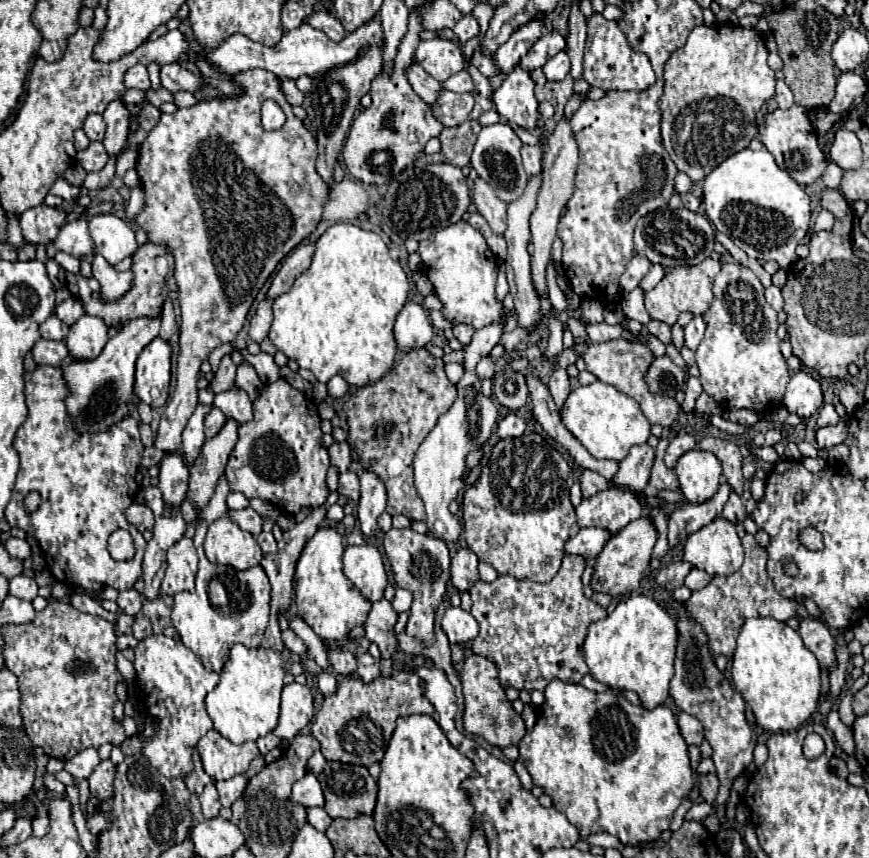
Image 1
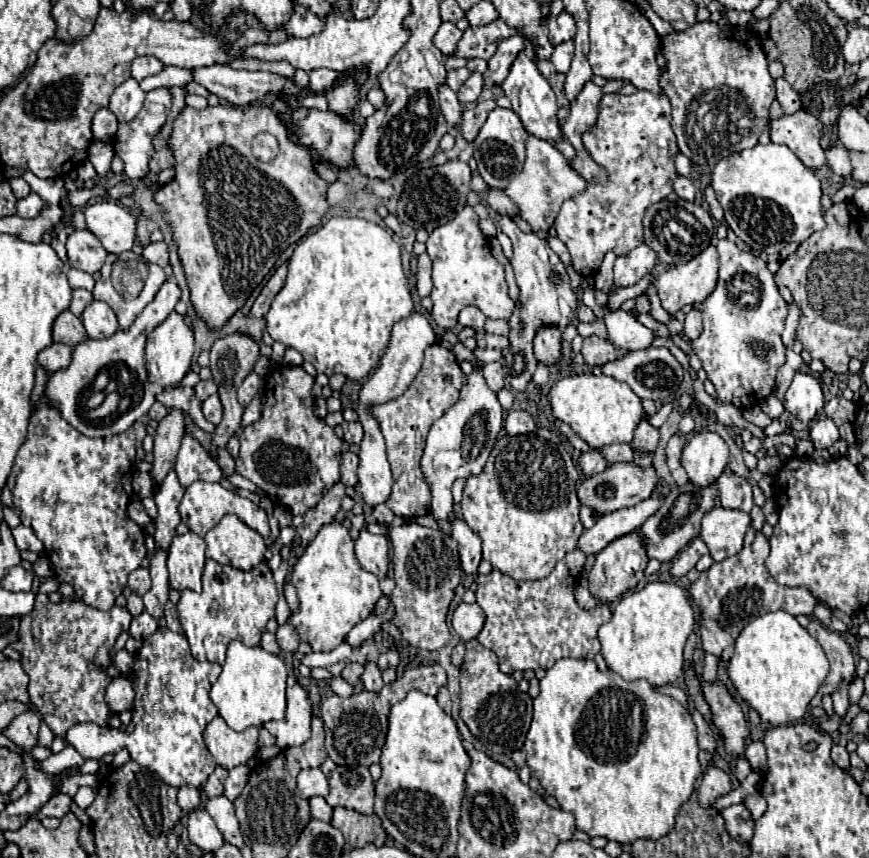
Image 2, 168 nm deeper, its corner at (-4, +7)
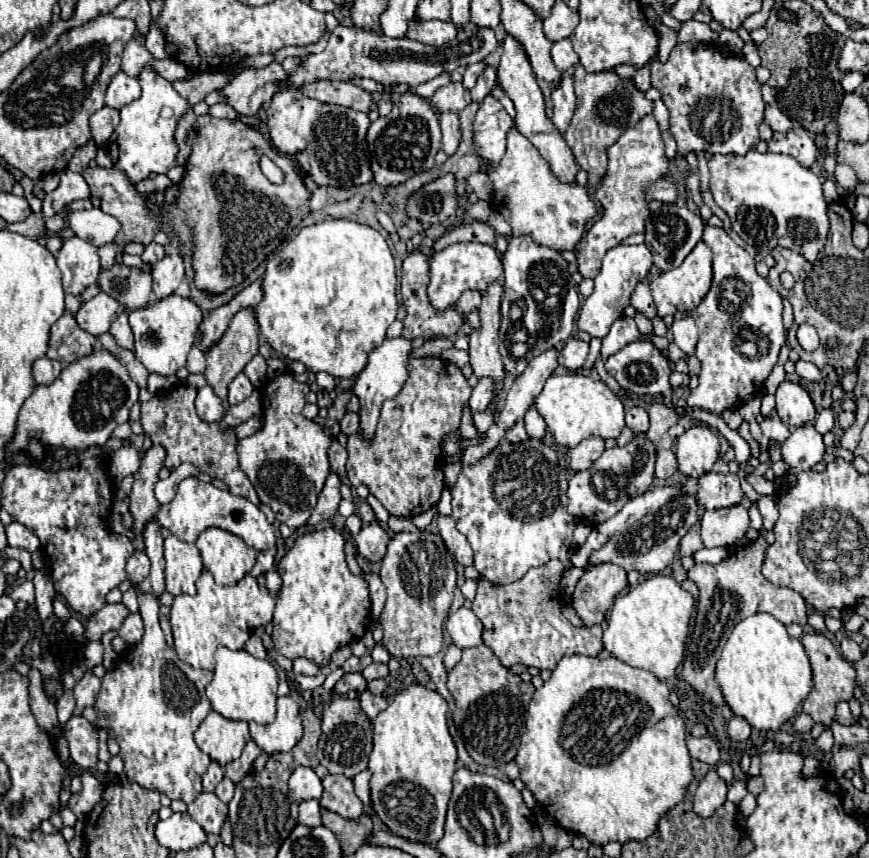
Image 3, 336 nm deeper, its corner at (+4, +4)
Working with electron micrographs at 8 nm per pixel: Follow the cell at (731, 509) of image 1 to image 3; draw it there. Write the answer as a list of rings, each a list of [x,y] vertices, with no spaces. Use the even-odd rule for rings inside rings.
[[[706,473],[698,479],[698,503],[706,509],[722,509],[738,505],[744,497],[740,489],[740,477],[732,473]]]

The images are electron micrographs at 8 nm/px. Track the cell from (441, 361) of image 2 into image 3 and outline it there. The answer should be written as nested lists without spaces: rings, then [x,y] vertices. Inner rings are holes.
[[[412,357],[410,375],[402,391],[394,399],[386,399],[386,403],[382,403],[382,413],[374,437],[364,441],[359,432],[348,437],[346,472],[350,483],[354,487],[366,485],[370,493],[384,505],[384,509],[396,517],[416,517],[434,507],[440,501],[440,493],[444,489],[442,469],[446,465],[446,455],[440,443],[446,433],[458,429],[462,419],[462,407],[468,401],[470,393],[472,389],[456,365],[440,357],[424,357],[424,359]]]

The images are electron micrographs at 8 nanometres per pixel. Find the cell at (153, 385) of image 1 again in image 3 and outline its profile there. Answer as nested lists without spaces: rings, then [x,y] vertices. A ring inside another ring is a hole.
[[[168,295],[166,299],[158,299],[152,305],[136,309],[128,315],[132,333],[134,333],[134,355],[144,363],[150,373],[174,375],[180,367],[186,365],[186,355],[192,349],[198,333],[198,325],[202,321],[202,311],[190,297]]]

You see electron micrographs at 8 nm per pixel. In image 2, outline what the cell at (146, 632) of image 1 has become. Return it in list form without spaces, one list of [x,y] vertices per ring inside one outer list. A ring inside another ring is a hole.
[[[142,612],[140,616],[132,618],[132,626],[130,626],[130,636],[136,640],[146,640],[148,636],[152,636],[158,630],[158,622],[156,618],[152,618],[148,612]]]

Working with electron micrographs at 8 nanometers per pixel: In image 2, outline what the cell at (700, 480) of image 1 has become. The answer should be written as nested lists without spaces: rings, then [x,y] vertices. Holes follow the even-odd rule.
[[[698,432],[682,452],[682,466],[698,488],[708,488],[716,482],[728,464],[728,446],[714,432]]]

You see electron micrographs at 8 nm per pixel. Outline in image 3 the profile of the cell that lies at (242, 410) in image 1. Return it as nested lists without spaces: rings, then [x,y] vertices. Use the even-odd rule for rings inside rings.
[[[238,373],[228,385],[228,403],[230,405],[242,403],[252,395],[252,391],[254,391],[254,385],[250,383],[250,379],[244,373]]]

